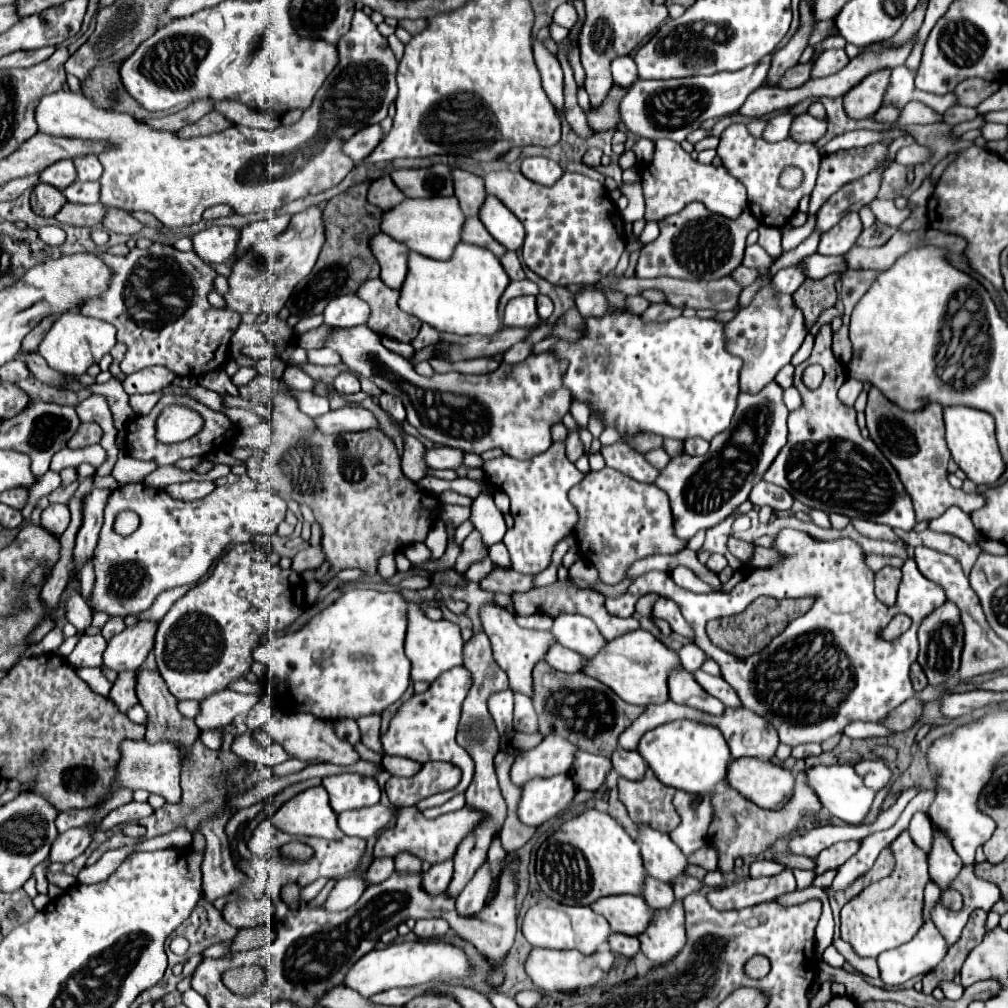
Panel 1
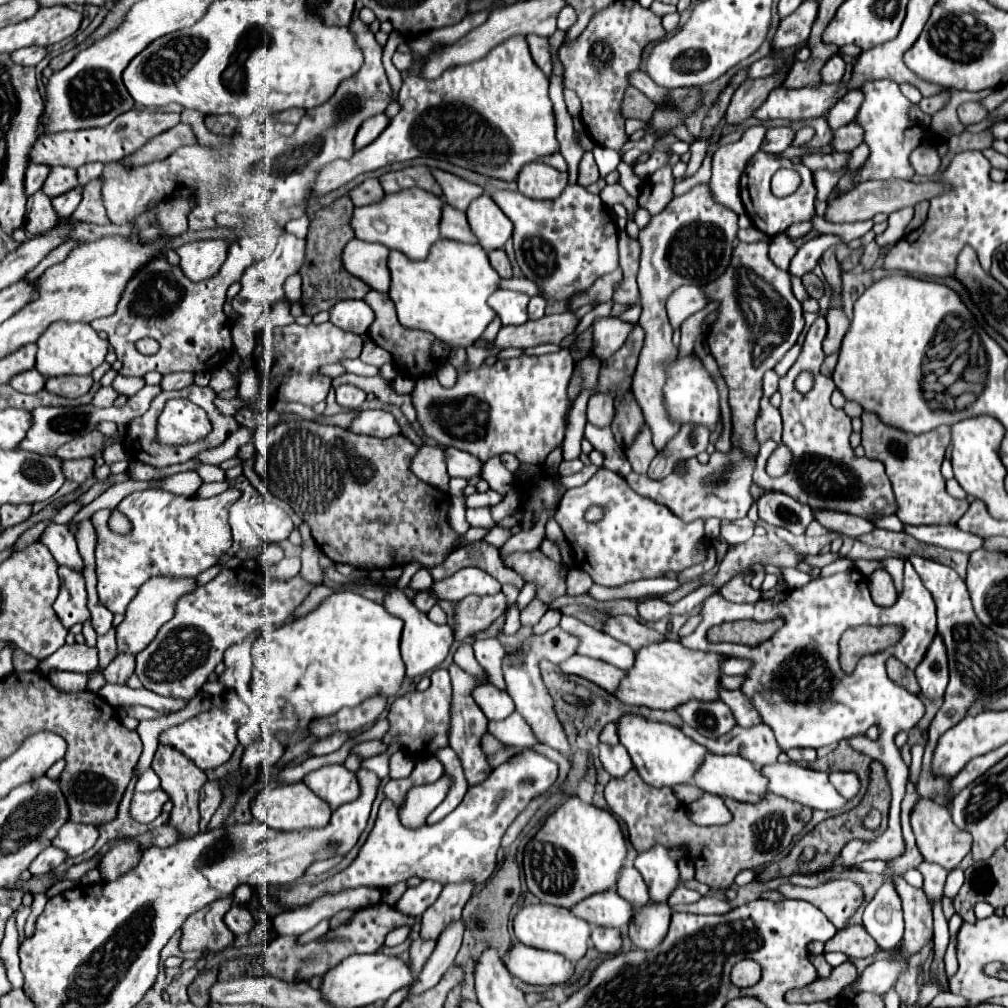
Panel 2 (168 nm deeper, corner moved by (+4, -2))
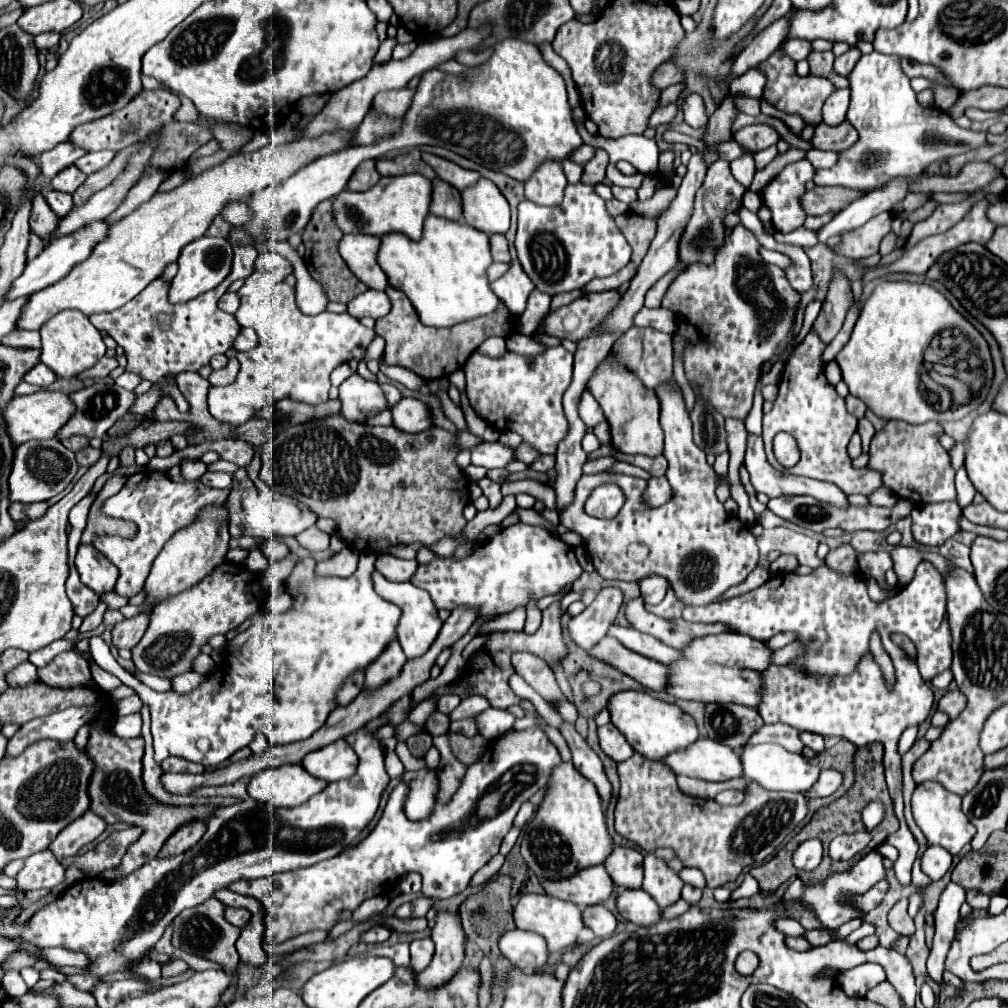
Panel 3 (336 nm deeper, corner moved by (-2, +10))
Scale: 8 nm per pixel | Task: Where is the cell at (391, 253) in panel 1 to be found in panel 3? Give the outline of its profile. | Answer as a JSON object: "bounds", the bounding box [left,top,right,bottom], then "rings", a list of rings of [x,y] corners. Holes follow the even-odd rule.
{"bounds":[339,234,387,290],"rings":[[[345,234],[339,242],[339,254],[343,256],[351,272],[373,290],[387,288],[387,276],[377,262],[379,246],[381,238],[367,234]]]}

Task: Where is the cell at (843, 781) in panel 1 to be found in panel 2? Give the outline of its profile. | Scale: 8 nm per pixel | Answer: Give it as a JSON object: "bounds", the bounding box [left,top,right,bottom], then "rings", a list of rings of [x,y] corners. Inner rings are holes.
{"bounds":[761,764,845,810],"rings":[[[769,764],[761,768],[761,774],[769,780],[767,792],[795,800],[813,810],[839,810],[845,806],[845,798],[829,782],[827,772],[803,768],[797,764]]]}

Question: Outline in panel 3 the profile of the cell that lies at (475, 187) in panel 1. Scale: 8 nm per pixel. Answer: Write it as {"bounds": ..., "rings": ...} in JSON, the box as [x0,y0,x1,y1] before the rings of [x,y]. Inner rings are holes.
{"bounds":[423,154,481,192],"rings":[[[423,154],[423,160],[437,172],[437,176],[445,182],[449,182],[451,186],[455,186],[459,192],[463,192],[465,188],[469,188],[471,184],[475,184],[481,176],[479,172],[473,172],[473,170],[465,170],[461,166],[457,166],[455,162],[451,160],[445,160],[445,158],[439,158],[435,154]]]}

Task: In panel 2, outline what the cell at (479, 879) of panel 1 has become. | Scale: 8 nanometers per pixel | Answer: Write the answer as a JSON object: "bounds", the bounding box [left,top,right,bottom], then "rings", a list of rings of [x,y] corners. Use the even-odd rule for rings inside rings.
{"bounds":[411,920,463,994],"rings":[[[457,920],[457,922],[453,922],[453,926],[449,926],[441,934],[431,958],[427,960],[425,968],[421,970],[419,982],[411,988],[411,994],[421,994],[427,988],[433,988],[441,980],[441,976],[455,962],[455,956],[457,956],[459,946],[461,946],[461,936],[463,936],[463,924],[461,924],[461,920]]]}

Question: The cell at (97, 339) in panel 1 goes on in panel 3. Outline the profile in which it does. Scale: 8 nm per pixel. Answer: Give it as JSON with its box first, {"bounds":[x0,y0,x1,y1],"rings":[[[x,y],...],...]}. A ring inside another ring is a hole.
{"bounds":[41,310,107,378],"rings":[[[63,310],[41,328],[41,362],[49,366],[59,378],[73,378],[91,368],[99,358],[105,356],[105,350],[107,348],[101,332],[79,310]]]}

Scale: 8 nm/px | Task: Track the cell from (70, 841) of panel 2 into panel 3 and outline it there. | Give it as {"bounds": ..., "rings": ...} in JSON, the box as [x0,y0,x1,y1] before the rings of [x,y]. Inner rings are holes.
{"bounds":[51,812,107,860],"rings":[[[85,812],[81,818],[73,820],[73,824],[65,826],[57,838],[51,842],[51,852],[57,856],[57,860],[65,856],[73,856],[79,852],[81,846],[93,842],[103,830],[107,828],[105,820],[101,820],[93,812]]]}

